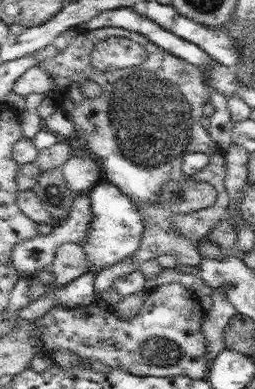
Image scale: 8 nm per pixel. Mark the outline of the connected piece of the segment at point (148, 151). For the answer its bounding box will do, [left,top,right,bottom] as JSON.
[39,27,228,244]

